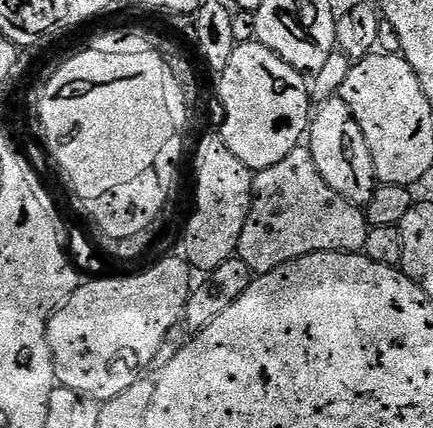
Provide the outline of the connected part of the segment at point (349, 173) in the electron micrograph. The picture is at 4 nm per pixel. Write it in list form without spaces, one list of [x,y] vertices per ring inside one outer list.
[[[340,98],[325,100],[322,106],[324,108],[321,111],[319,108],[311,120],[310,138],[306,143],[314,157],[314,165],[318,165],[318,173],[322,173],[322,181],[326,181],[326,185],[330,185],[334,193],[346,197],[346,201],[351,203],[366,205],[378,186],[374,161],[370,157],[366,137],[362,137],[362,129],[358,129],[358,121],[354,121],[350,109]]]

